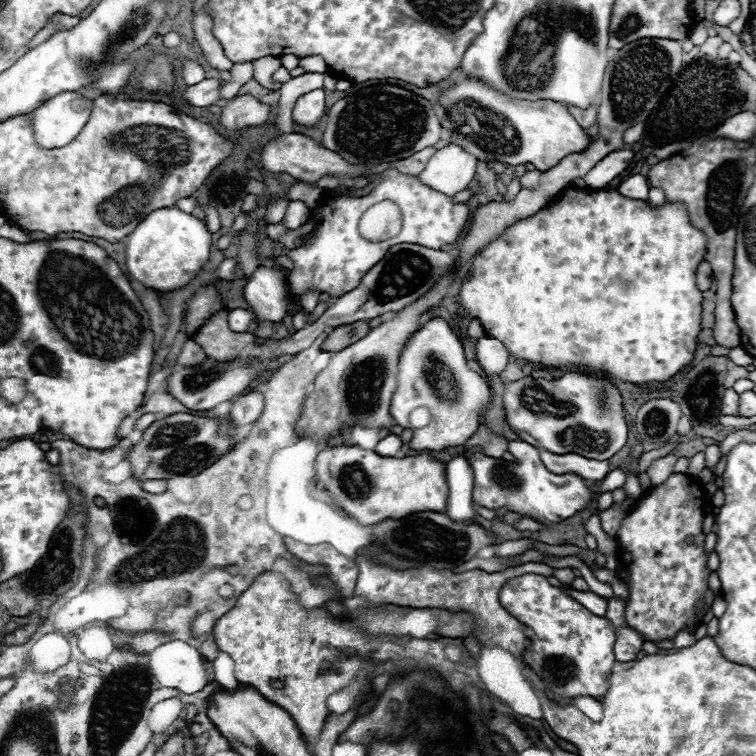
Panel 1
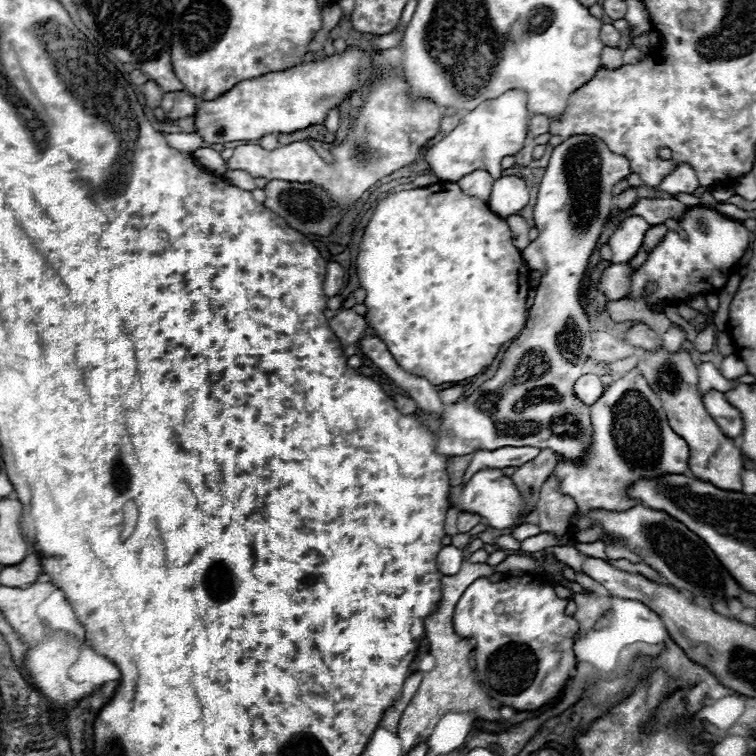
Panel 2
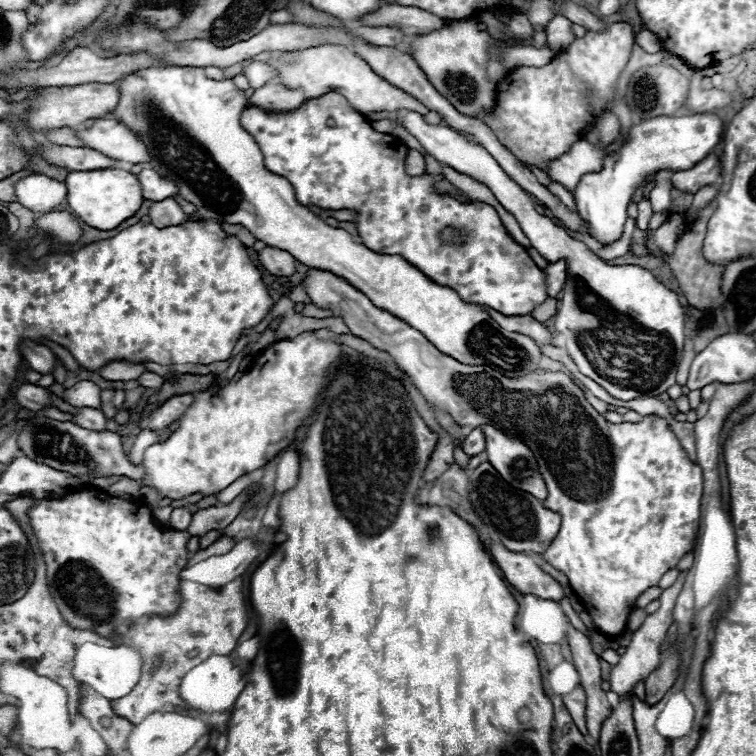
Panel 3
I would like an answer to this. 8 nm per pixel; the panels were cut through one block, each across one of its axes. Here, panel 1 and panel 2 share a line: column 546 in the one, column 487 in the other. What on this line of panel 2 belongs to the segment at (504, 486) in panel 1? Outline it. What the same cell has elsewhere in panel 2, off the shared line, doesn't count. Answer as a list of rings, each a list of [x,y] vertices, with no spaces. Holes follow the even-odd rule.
[[[482,470],[478,474],[474,474],[472,480],[462,486],[460,494],[450,496],[450,506],[460,508],[460,512],[470,512],[470,514],[482,516],[486,520],[486,524],[492,528],[510,528],[518,522],[518,518],[524,510],[524,500],[520,498],[520,492],[512,484],[512,480],[502,474],[502,470]]]

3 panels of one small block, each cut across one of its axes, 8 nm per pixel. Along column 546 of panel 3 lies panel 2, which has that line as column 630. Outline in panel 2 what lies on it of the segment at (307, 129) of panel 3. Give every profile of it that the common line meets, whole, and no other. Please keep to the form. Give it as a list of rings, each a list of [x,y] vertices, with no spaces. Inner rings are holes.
[[[704,206],[690,208],[680,220],[680,226],[690,238],[682,240],[676,232],[668,232],[664,242],[652,250],[648,262],[632,274],[632,292],[628,298],[640,298],[644,292],[648,292],[646,302],[656,304],[666,300],[690,300],[696,294],[716,294],[726,284],[734,264],[744,256],[750,242],[750,234],[740,222]],[[700,222],[708,226],[708,234],[700,228]]]

